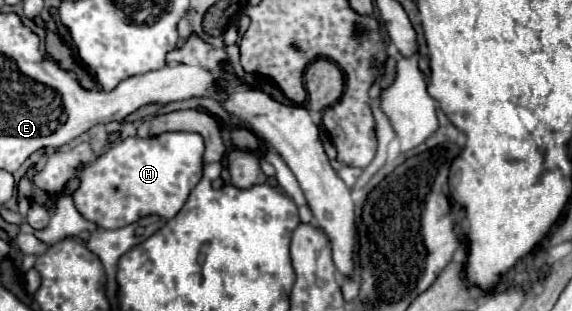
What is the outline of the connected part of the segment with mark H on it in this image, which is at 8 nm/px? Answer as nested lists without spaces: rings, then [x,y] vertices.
[[[161,133],[155,137],[139,139],[139,137],[127,137],[119,143],[115,143],[111,149],[107,149],[101,155],[95,155],[89,143],[79,143],[69,151],[55,151],[49,155],[47,165],[33,177],[33,183],[43,189],[49,195],[47,209],[55,207],[55,197],[59,197],[69,179],[79,179],[79,187],[71,193],[73,203],[77,211],[91,223],[103,229],[119,229],[131,223],[137,223],[145,215],[159,215],[161,219],[175,217],[183,203],[187,201],[187,195],[191,189],[201,181],[203,177],[203,139],[201,135],[193,133]]]

